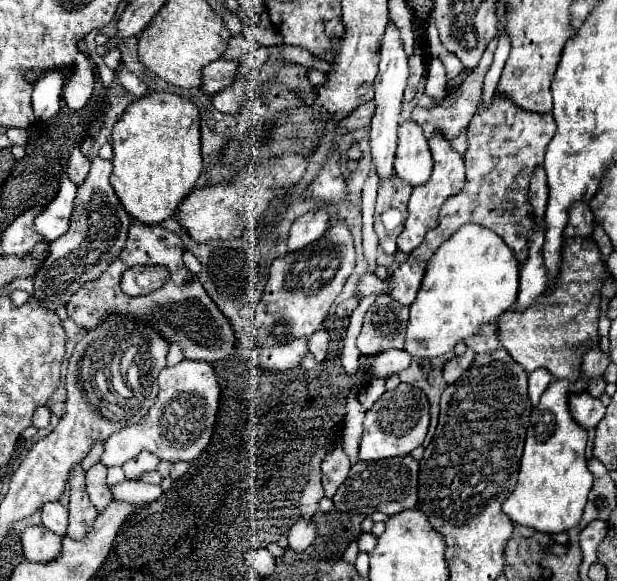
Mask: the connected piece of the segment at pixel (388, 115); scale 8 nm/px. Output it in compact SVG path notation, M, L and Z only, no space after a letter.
M390 21L384 33L384 41L382 41L382 49L380 49L380 71L374 83L374 103L376 103L376 111L370 123L370 149L372 149L372 159L378 167L378 177L380 179L390 179L394 173L394 153L396 153L396 129L398 129L398 115L402 109L402 93L408 81L408 61L406 61L406 53L402 49L402 39L400 39L400 31L398 27Z

